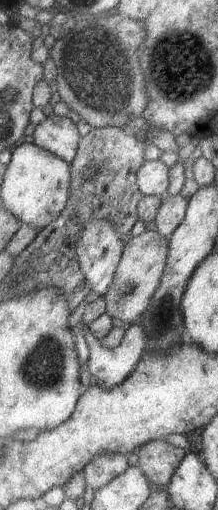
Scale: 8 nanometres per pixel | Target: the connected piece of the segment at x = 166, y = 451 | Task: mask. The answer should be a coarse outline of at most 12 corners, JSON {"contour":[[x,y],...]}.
{"contour":[[164,439],[136,450],[151,485],[171,483],[186,452]]}

